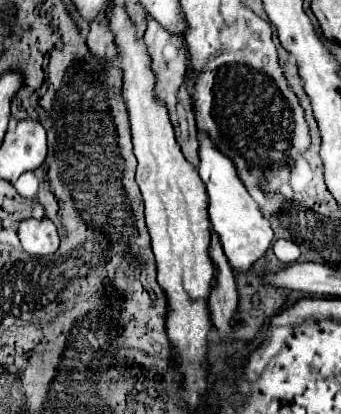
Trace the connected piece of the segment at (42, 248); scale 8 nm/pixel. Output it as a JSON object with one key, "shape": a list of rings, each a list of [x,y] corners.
{"shape":[[[26,218],[24,222],[18,224],[18,236],[20,236],[24,252],[32,256],[48,256],[56,252],[60,244],[56,226],[48,218],[42,218],[42,220]]]}

